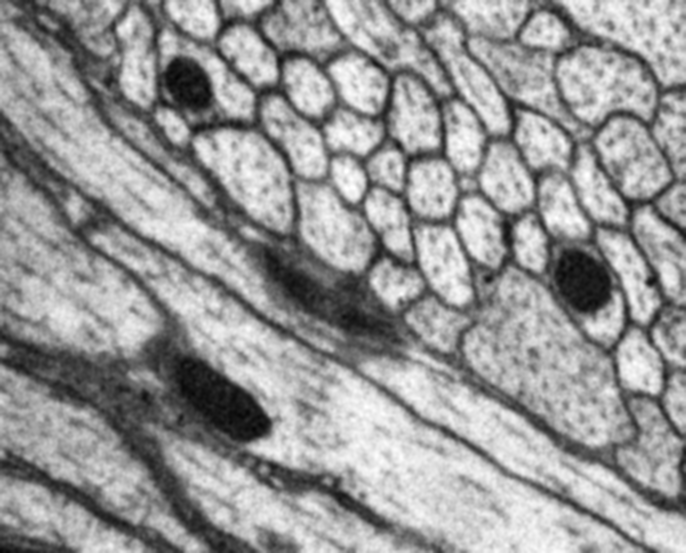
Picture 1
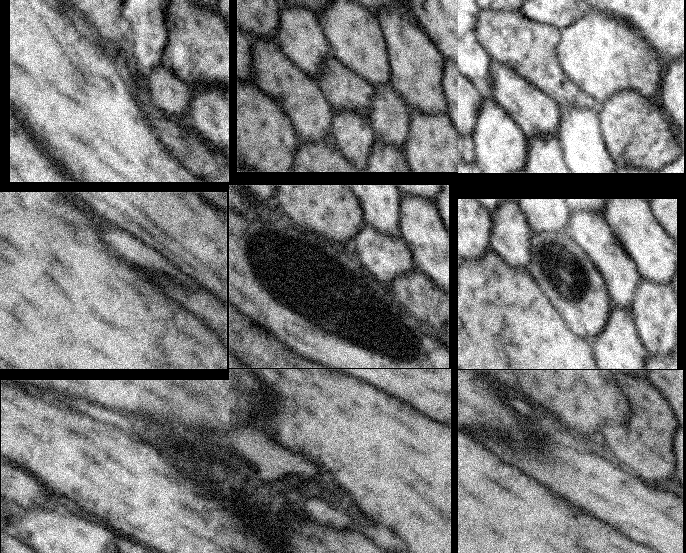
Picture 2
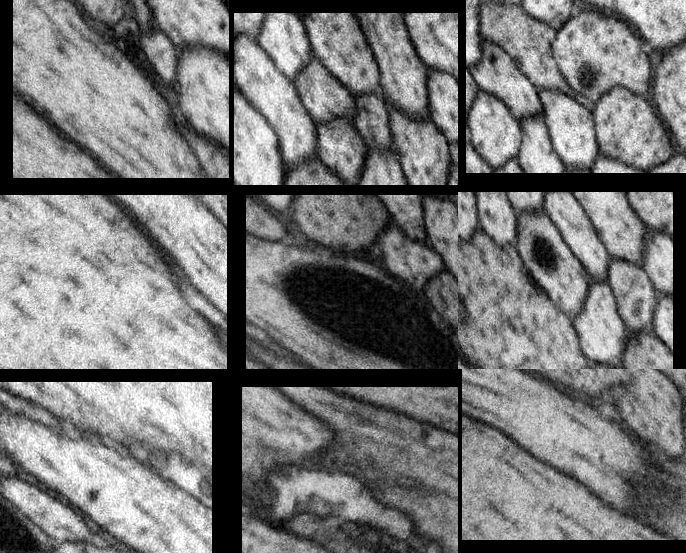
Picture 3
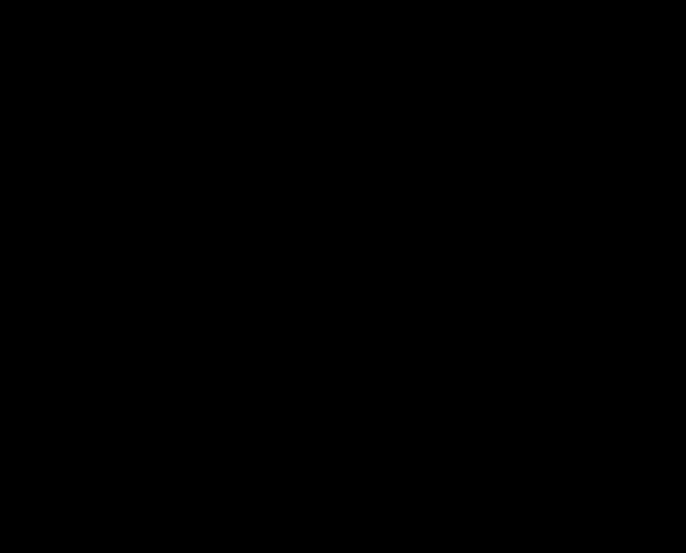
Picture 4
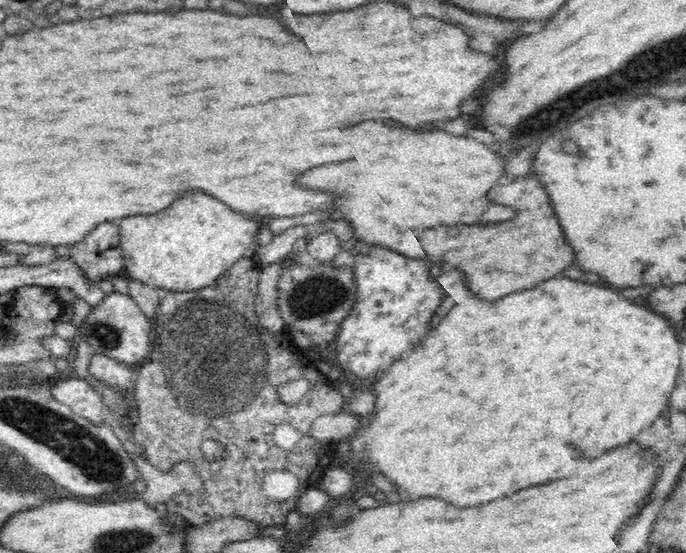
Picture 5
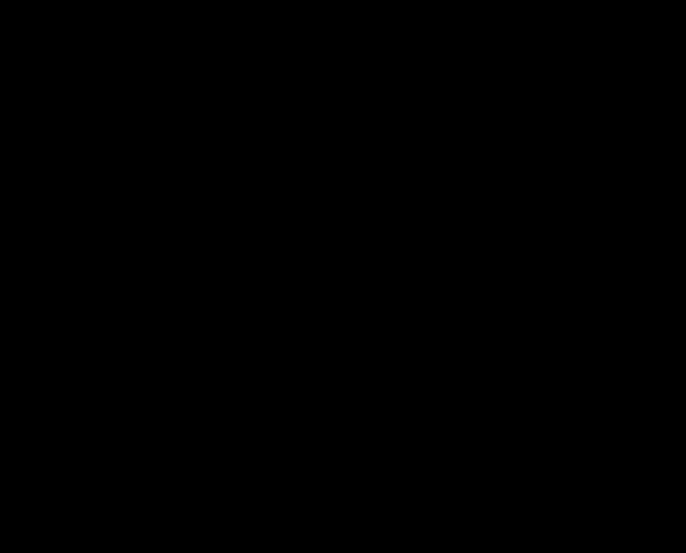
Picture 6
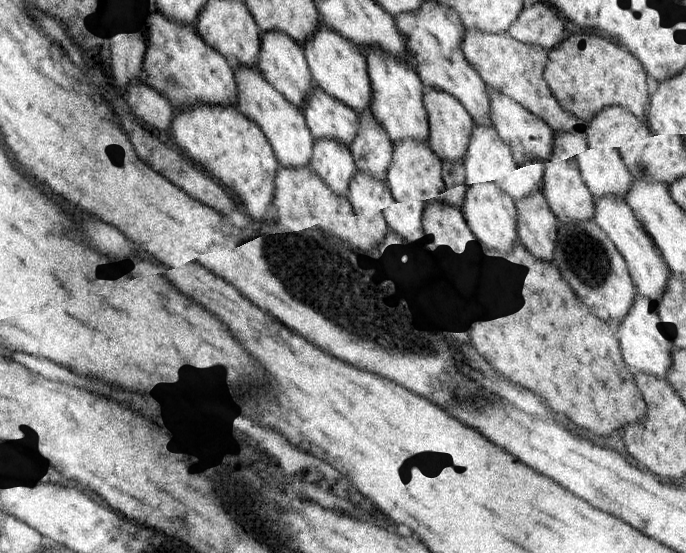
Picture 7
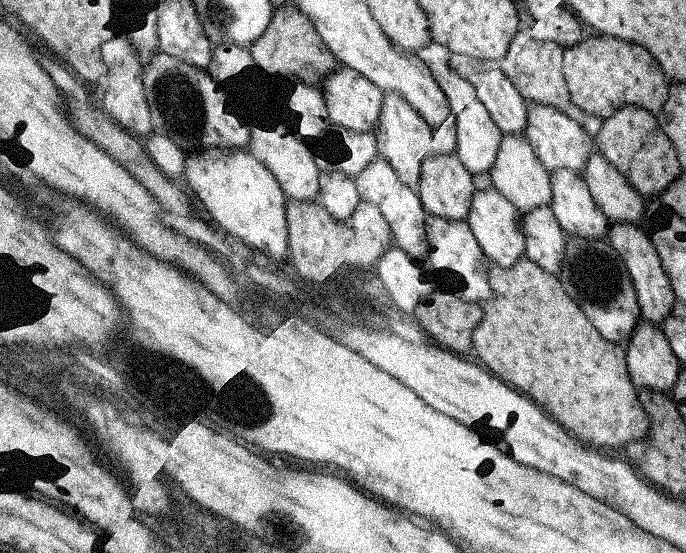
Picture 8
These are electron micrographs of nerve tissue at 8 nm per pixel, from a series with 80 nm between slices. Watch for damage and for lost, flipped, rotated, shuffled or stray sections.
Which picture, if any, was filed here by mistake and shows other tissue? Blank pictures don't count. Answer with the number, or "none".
5

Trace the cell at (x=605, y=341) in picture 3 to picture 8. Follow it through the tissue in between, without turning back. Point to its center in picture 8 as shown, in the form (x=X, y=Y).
(x=653, y=366)

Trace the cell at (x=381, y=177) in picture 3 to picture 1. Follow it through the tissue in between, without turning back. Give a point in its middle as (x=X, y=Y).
(x=387, y=213)

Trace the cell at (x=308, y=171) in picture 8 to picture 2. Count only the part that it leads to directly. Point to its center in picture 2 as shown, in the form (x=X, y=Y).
(x=303, y=98)

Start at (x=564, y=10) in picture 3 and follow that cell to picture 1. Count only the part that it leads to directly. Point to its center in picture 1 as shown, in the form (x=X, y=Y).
(x=546, y=31)

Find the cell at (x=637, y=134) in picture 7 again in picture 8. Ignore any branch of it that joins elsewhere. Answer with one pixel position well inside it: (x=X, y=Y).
(x=631, y=139)

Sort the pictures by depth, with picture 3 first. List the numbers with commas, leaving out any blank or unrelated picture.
3, 2, 7, 1, 8

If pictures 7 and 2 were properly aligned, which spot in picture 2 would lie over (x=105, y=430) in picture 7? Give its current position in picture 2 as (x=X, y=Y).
(x=92, y=445)

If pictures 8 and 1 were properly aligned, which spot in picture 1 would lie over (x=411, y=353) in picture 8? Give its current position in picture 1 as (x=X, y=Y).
(x=401, y=366)

